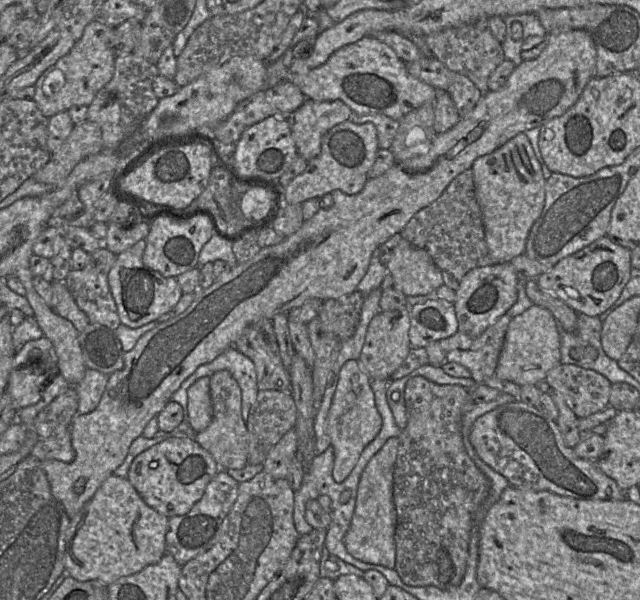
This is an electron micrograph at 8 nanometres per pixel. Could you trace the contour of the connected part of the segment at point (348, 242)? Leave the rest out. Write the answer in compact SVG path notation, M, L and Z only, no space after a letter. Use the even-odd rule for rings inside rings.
M576 29L549 34L547 39L547 46L538 57L532 60L523 61L520 65L515 67L514 71L508 77L505 85L500 90L488 91L487 93L483 94L475 107L466 116L460 118L455 126L442 134L435 134L434 139L431 141L430 149L426 154L413 157L401 162L395 162L395 164L383 175L373 179L368 179L365 186L358 194L347 195L339 190L333 191L331 193L333 196L333 205L329 208L319 209L311 219L304 221L300 229L294 234L290 235L287 238L284 238L279 244L262 248L252 259L248 260L247 262L233 266L231 271L215 279L214 283L207 289L199 289L199 287L197 286L196 290L194 291L196 293L195 300L183 313L159 324L154 329L142 335L138 339L135 346L130 351L124 353L123 366L109 375L106 388L98 405L88 413L77 413L75 415L71 424L71 442L75 452L74 459L70 462L65 462L58 459L47 459L42 462L43 469L46 473L50 485L51 493L54 498L63 506L68 516L70 518L75 516L93 497L100 485L110 475L112 475L115 469L124 461L132 442L142 434L145 426L149 423L149 421L152 418L156 417L157 414L164 409L166 404L171 400L173 393L180 387L185 379L187 379L192 373L195 372L195 370L199 366L213 361L225 350L233 347L245 328L253 323L258 322L261 319L271 319L276 314L288 313L292 309L301 307L306 301L311 299L320 299L322 301L329 299L338 299L342 296L349 295L356 291L359 282L367 272L374 250L384 244L391 236L400 233L415 213L427 207L436 199L438 199L446 189L446 187L449 185L449 183L457 175L467 169L471 169L473 162L477 158L493 152L519 133L524 133L525 131L531 130L532 128L542 127L551 119L563 115L569 108L571 108L581 96L588 82L595 76L596 60L596 46L591 35L587 31Z

